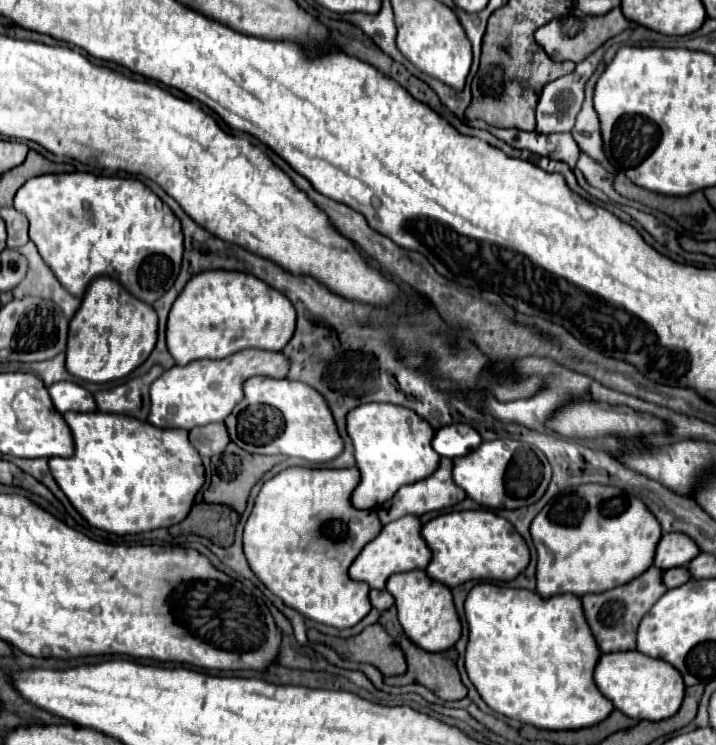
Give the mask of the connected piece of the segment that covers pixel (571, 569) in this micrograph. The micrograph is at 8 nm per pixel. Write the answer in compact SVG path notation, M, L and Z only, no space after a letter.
M580 484L556 494L532 520L530 532L538 552L536 592L542 598L566 592L584 596L590 592L604 592L608 588L616 588L630 582L632 578L640 576L652 566L656 544L662 536L660 522L638 496L632 496L616 486L604 484Z

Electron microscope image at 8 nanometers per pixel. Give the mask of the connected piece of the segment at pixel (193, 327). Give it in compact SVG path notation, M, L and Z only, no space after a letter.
M208 270L192 276L172 304L166 342L176 364L184 366L200 358L226 358L244 348L280 352L290 342L294 324L292 302L260 278L244 272Z

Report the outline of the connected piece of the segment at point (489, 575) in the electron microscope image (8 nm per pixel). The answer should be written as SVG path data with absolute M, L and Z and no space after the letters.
M462 510L462 512L440 514L422 528L422 536L424 536L428 548L432 550L432 560L426 568L426 572L430 578L446 584L448 588L454 588L468 580L482 580L482 578L508 582L508 580L516 578L530 562L530 550L528 550L524 538L516 532L516 528L506 518L502 518L490 510Z

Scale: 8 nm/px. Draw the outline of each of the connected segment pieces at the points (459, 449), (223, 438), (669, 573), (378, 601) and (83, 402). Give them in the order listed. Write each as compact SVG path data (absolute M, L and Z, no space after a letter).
M448 424L440 428L432 440L434 450L446 458L460 458L470 454L482 444L480 434L474 426L468 424Z
M214 422L214 424L192 428L190 430L190 442L194 444L194 448L202 456L208 456L210 458L214 454L222 454L224 448L230 442L228 428L224 426L224 422Z
M670 568L664 572L664 584L668 588L676 588L682 586L686 580L690 580L690 570L688 568Z
M370 590L370 602L374 608L378 608L382 612L394 604L394 598L388 590Z
M56 382L48 388L48 392L52 396L56 410L62 414L68 410L76 410L76 412L94 412L96 410L94 396L86 388L74 382Z

